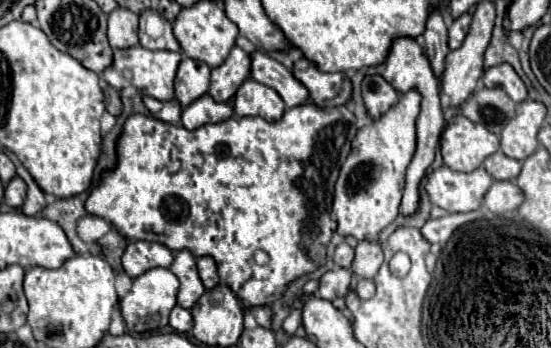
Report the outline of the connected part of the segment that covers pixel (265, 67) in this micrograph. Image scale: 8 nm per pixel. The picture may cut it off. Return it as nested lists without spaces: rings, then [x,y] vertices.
[[[261,51],[251,53],[251,77],[257,83],[275,89],[287,107],[301,105],[309,99],[309,91],[293,77],[293,73]]]

